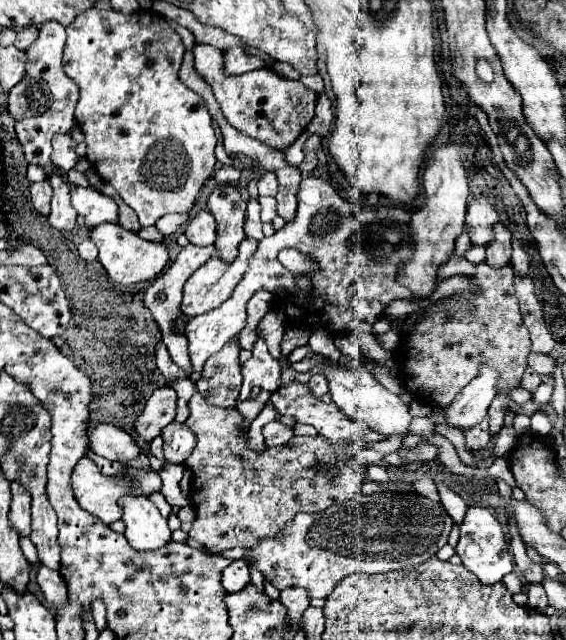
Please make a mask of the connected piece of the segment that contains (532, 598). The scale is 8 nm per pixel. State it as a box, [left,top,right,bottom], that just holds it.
[527,584,548,613]

